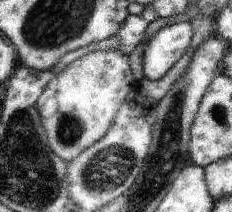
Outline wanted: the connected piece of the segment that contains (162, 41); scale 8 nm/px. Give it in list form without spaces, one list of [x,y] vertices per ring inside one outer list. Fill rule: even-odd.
[[[189,21],[160,30],[146,46],[146,76],[151,80],[165,78],[190,46],[192,36]]]

